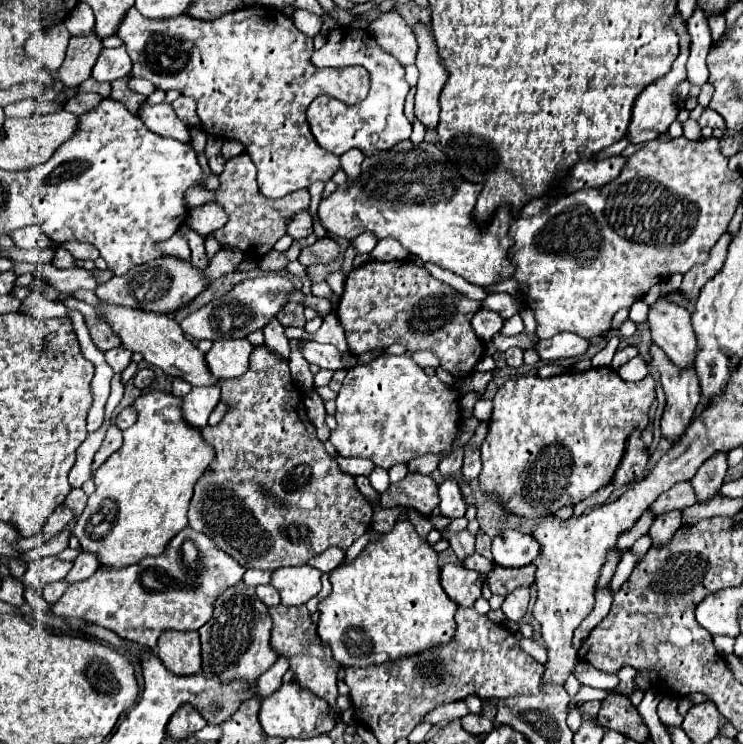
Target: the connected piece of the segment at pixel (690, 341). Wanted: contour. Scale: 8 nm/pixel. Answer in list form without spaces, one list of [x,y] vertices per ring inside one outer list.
[[[658,299],[656,305],[650,307],[648,323],[654,343],[678,369],[694,365],[698,345],[690,323],[690,313],[684,307],[674,305],[668,299]]]

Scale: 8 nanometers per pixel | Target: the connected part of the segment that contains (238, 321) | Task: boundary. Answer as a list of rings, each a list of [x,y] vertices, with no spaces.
[[[268,273],[264,277],[256,277],[256,279],[244,279],[242,283],[238,283],[232,291],[228,291],[226,295],[214,299],[212,303],[204,305],[202,309],[198,309],[196,313],[188,315],[182,321],[182,331],[194,339],[210,339],[210,341],[226,341],[226,339],[244,339],[248,337],[252,331],[264,329],[274,317],[278,317],[278,313],[286,307],[286,303],[290,301],[288,295],[294,293],[294,285],[292,281],[282,275],[282,273]]]

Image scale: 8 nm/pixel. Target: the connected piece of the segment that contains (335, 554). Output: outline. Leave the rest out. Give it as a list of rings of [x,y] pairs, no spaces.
[[[332,547],[332,549],[326,549],[324,553],[316,555],[314,559],[310,559],[310,561],[308,561],[308,565],[312,565],[312,567],[320,569],[322,573],[328,573],[328,571],[336,569],[336,567],[344,561],[344,555],[346,555],[346,553],[344,553],[342,549]]]

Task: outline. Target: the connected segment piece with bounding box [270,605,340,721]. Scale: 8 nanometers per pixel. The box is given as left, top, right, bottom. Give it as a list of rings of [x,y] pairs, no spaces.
[[[276,605],[270,609],[270,617],[274,621],[272,639],[270,639],[272,649],[278,655],[284,655],[290,659],[290,669],[296,673],[296,683],[300,683],[304,689],[310,689],[314,695],[326,699],[328,705],[332,707],[332,717],[340,721],[340,711],[336,709],[336,697],[338,697],[336,673],[338,673],[340,663],[334,661],[330,647],[324,645],[322,639],[318,637],[316,625],[312,623],[306,605],[296,605],[296,607]]]

